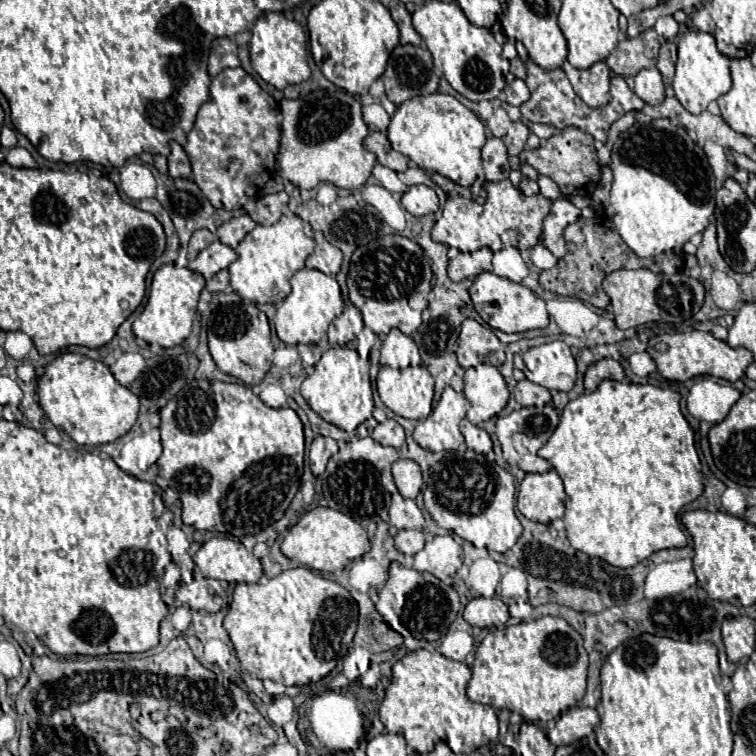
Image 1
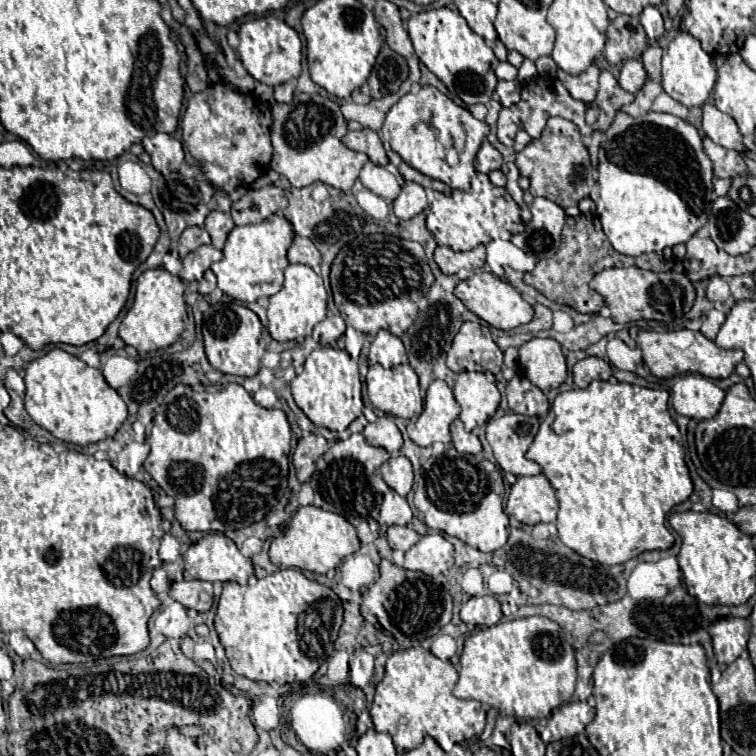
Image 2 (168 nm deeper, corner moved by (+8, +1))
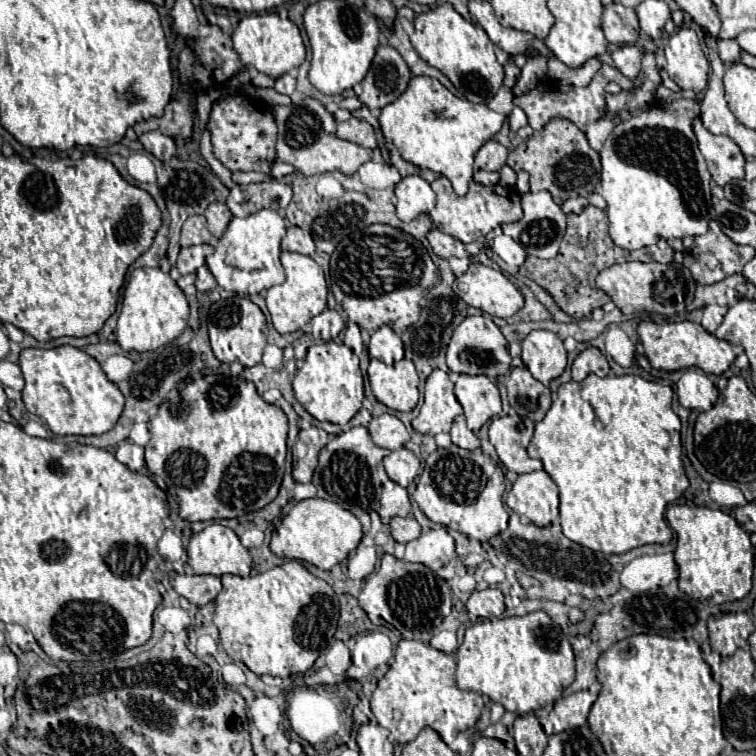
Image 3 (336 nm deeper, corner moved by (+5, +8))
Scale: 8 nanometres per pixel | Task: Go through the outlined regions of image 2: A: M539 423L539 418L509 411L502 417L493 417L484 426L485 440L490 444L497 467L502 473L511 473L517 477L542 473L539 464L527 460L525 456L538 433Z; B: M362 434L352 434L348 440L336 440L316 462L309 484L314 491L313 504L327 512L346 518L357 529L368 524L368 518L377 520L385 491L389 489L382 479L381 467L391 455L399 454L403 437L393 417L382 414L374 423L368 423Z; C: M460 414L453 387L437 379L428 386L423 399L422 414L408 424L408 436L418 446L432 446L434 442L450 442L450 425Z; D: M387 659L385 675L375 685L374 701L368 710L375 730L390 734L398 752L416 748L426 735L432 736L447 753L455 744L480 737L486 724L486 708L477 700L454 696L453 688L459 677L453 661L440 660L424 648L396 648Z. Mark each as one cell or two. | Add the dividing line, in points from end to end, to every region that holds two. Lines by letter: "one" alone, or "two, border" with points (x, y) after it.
A: one
B: two, border (363, 435), (370, 443), (383, 447), (390, 455)
C: one
D: one

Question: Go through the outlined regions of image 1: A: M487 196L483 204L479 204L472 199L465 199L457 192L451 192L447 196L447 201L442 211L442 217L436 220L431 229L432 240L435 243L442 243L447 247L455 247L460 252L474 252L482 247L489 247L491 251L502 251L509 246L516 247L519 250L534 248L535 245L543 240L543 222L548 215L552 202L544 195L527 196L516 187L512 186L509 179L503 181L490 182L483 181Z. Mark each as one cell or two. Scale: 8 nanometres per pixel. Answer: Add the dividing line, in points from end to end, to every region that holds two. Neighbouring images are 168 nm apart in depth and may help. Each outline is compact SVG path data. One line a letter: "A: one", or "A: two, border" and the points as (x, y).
A: one

